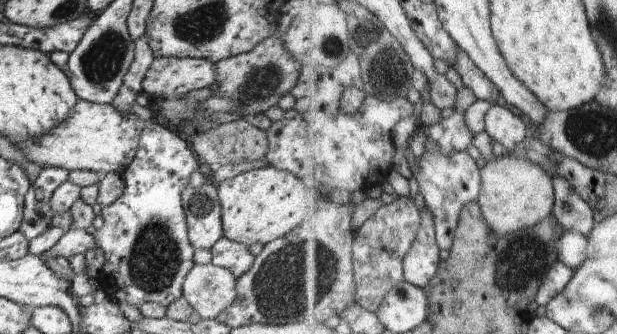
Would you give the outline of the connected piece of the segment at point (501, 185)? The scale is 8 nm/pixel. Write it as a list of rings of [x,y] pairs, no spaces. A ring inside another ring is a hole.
[[[506,153],[489,161],[483,168],[483,175],[483,190],[479,203],[496,234],[510,236],[549,220],[554,215],[558,200],[556,181],[546,168]]]

